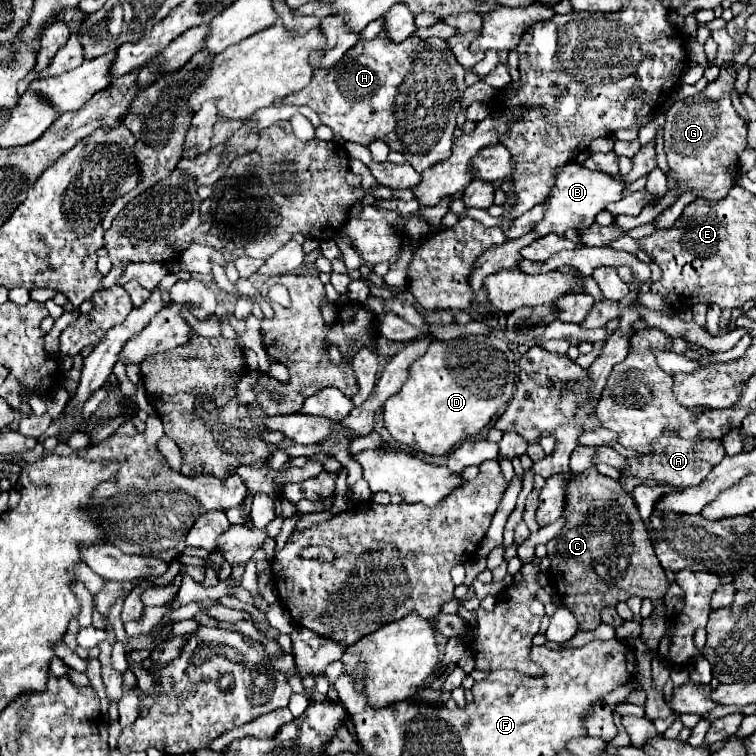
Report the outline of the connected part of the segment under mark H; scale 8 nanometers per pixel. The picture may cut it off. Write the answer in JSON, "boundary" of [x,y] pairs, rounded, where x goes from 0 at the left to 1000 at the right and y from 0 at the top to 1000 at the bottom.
{"boundary":[[[505,40],[497,50],[476,53],[471,61],[466,61],[439,90],[415,93],[410,111],[392,124],[378,127],[376,138],[410,140],[423,153],[423,161],[437,167],[439,175],[450,177],[458,188],[489,193],[495,185],[505,185],[516,198],[534,204],[550,228],[561,228],[571,217],[595,206],[603,153],[611,146],[608,132],[616,116],[614,87],[603,79],[603,74],[598,74],[590,53],[556,53],[553,48],[542,48],[540,53],[524,58],[513,53],[511,42]]]}

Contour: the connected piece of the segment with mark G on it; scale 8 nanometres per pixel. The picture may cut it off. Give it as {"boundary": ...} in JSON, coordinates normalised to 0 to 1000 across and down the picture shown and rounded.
{"boundary":[[[960,82],[952,87],[950,106],[939,108],[931,122],[892,135],[892,140],[881,148],[878,198],[886,220],[884,246],[889,249],[892,241],[899,241],[899,257],[918,251],[934,265],[952,265],[974,243],[976,209],[989,190],[989,164],[968,140],[968,119],[974,119],[974,93],[971,82]]]}

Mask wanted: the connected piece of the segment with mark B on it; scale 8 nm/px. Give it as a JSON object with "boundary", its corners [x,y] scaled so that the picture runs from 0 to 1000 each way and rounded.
{"boundary":[[[762,214],[749,217],[735,230],[735,249],[728,257],[728,262],[722,265],[725,278],[722,278],[717,294],[709,296],[706,307],[712,307],[714,312],[728,310],[728,307],[746,312],[749,304],[754,304],[754,302],[759,302],[759,304],[778,302],[786,296],[786,288],[794,278],[799,278],[804,270],[817,267],[823,262],[828,249],[831,249],[831,243],[820,233],[804,233],[799,228],[783,228],[783,225],[778,225]]]}

